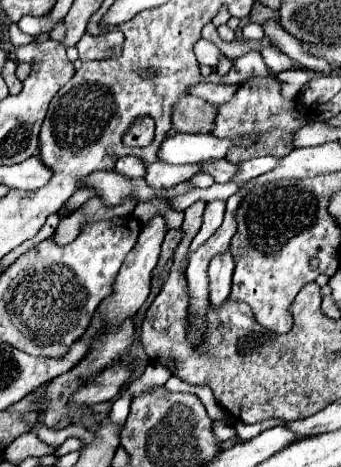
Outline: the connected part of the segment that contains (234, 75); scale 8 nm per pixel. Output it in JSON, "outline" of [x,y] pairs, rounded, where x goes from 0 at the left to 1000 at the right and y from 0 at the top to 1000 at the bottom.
{"outline":[[[757,109],[721,113],[716,122],[704,122],[698,131],[680,135],[680,148],[663,165],[639,165],[633,156],[622,156],[607,165],[589,161],[589,176],[633,180],[701,180],[739,169],[739,165],[815,165],[815,156],[798,156],[780,139],[774,126]]]}

